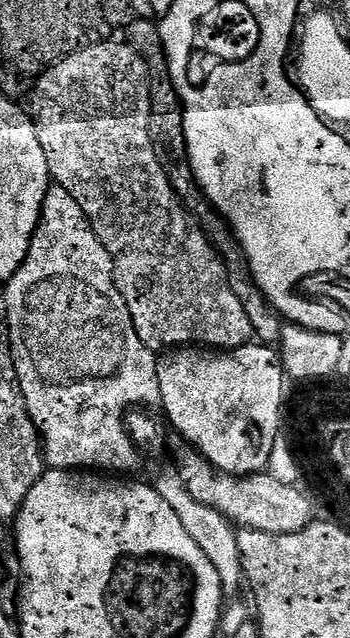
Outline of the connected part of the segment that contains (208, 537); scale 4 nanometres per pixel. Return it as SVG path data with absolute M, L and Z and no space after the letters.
M175 472L162 474L157 481L154 481L154 488L160 492L162 499L166 499L166 503L170 503L170 507L174 507L174 515L182 519L182 527L186 527L190 539L194 539L194 543L198 543L198 547L202 547L206 557L214 563L218 577L222 579L225 594L232 595L238 592L240 585L242 589L245 584L244 564L238 549L237 530L232 522L227 521L218 511L199 505L194 495L190 495L190 491L184 486L184 481Z

